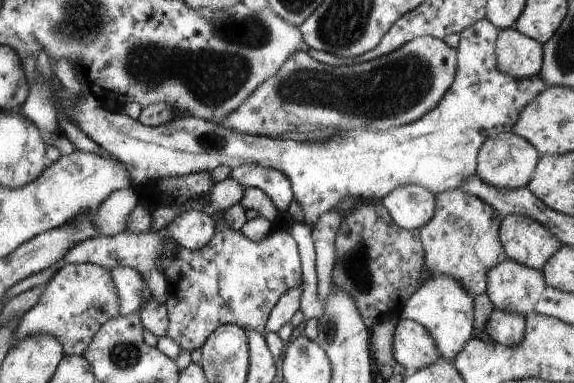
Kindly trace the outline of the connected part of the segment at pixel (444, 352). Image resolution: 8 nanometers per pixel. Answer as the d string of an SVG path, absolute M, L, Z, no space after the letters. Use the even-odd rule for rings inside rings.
M449 276L427 278L425 284L421 284L415 290L415 294L411 294L407 298L399 318L401 320L415 320L421 326L425 326L425 330L429 332L429 336L435 342L435 350L439 352L439 358L453 364L453 360L461 352L461 348L473 338L471 336L471 332L475 330L473 328L473 296L469 296L459 286L459 282L455 282Z

